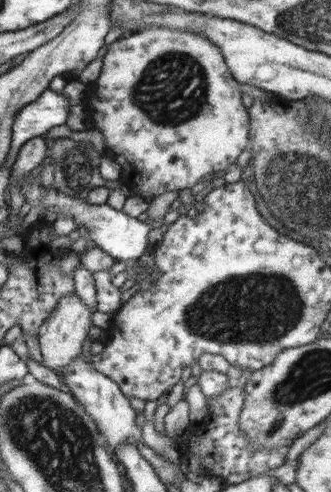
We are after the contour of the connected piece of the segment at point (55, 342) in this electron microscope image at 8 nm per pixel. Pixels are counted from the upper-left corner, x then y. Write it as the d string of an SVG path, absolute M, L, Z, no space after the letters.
M76 293L61 297L59 304L52 310L37 332L44 366L61 375L64 366L67 366L72 358L77 357L82 351L81 344L87 338L89 328L91 328L90 306Z

